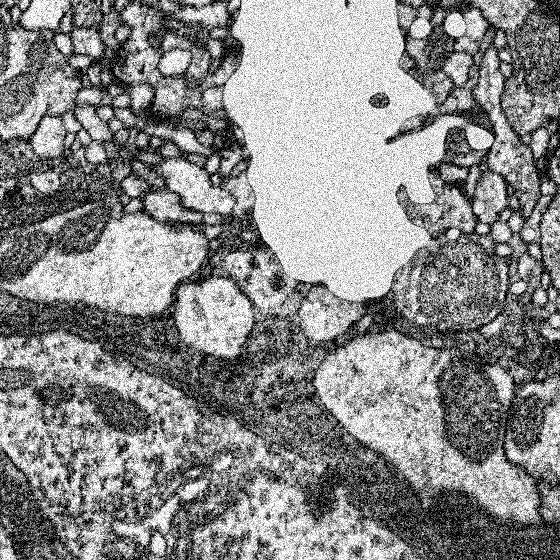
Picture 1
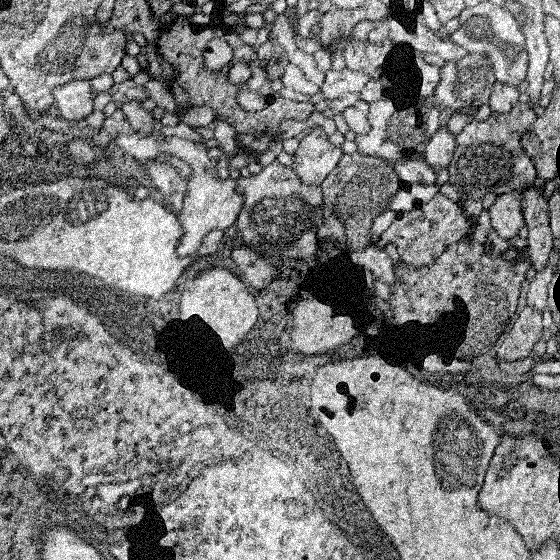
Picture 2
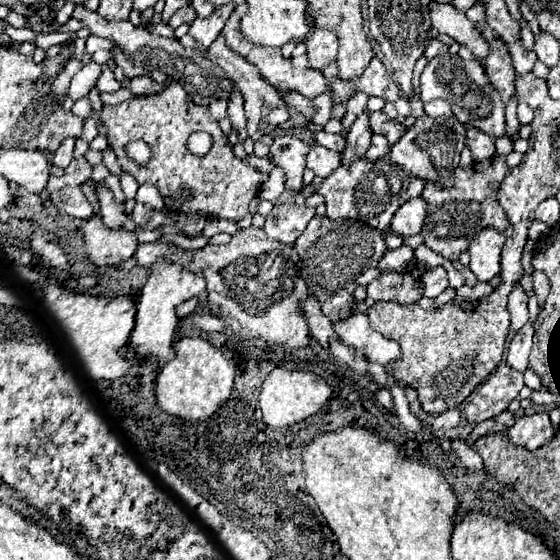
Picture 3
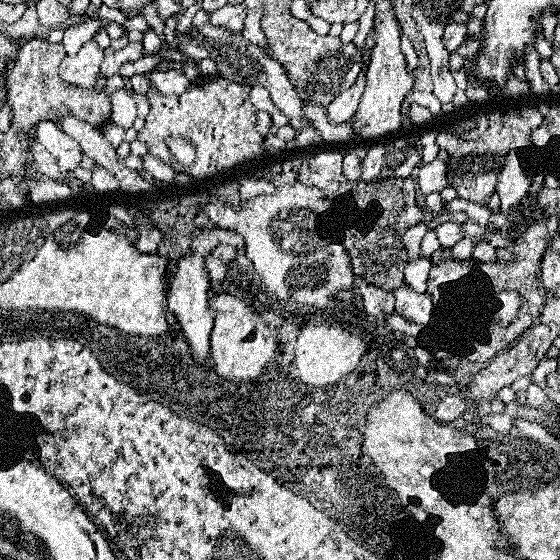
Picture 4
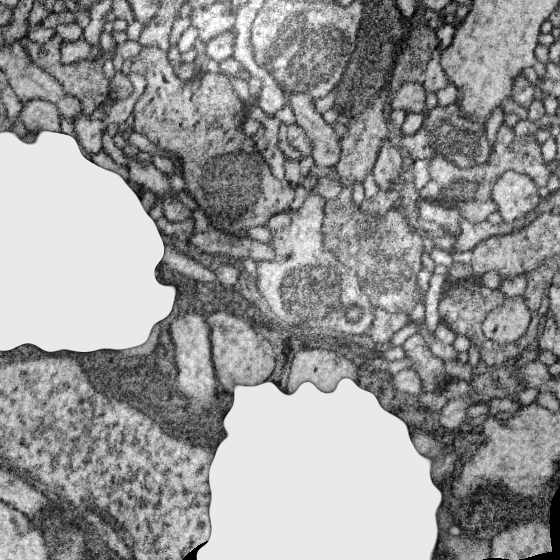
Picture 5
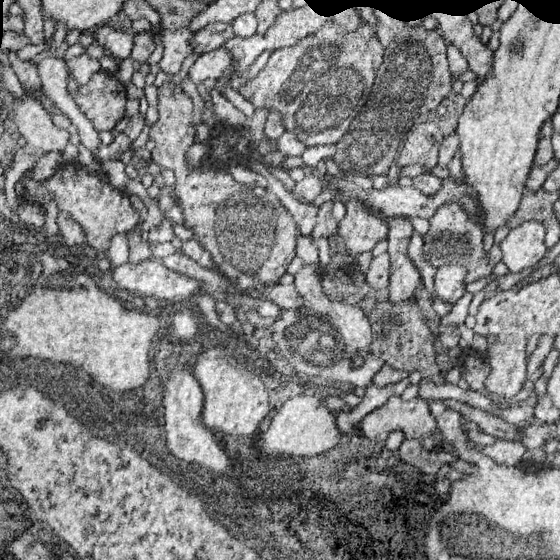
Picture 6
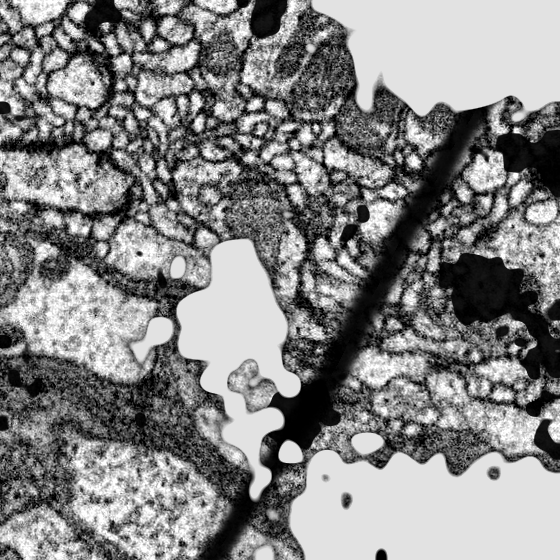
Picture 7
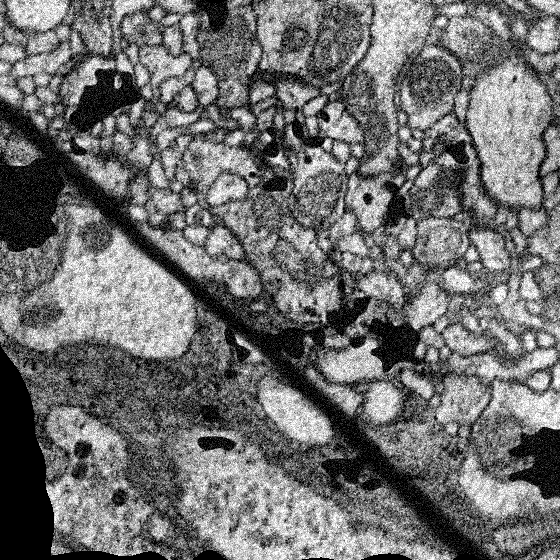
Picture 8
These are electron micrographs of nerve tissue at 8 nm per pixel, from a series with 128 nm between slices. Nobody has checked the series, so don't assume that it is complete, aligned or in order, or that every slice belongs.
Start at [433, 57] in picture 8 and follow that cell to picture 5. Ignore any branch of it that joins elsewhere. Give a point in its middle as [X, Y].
[411, 98]

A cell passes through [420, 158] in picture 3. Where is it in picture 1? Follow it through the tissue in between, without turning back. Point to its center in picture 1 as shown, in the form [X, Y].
[430, 47]

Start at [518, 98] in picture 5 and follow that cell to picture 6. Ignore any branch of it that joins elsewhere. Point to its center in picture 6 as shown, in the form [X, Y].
[544, 153]

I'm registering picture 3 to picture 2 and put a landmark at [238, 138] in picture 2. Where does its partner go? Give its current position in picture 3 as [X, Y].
[208, 201]

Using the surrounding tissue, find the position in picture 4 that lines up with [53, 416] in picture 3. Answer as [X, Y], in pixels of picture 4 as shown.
[67, 404]

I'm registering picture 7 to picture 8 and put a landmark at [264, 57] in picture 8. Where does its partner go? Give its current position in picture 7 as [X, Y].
[258, 79]

